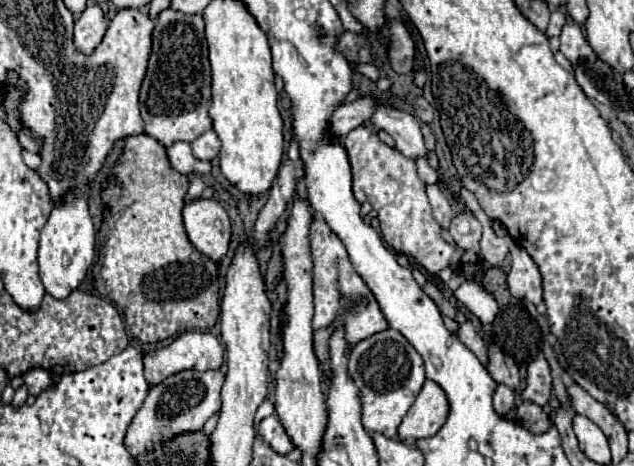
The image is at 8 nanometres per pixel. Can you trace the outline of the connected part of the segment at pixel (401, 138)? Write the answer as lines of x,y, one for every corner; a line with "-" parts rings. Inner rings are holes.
379,103
369,121
373,127
387,131
395,139
395,149
399,149
403,155
415,159
427,153
423,135
419,131
419,121
415,121
411,113

